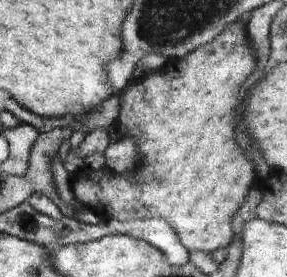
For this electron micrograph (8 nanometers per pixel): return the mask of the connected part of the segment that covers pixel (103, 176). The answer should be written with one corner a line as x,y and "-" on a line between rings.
235,21
230,24
220,35
217,35
211,42
197,47
193,52
185,55
185,58
170,60
162,68
151,74
145,74
143,78
131,80
129,86
123,88
122,101
120,104
120,111
117,125
127,126
129,132
127,137
134,137
136,143
139,145
138,155
140,160
131,172
121,174
121,172
112,171
111,168
105,166
103,169
95,170
89,166
83,166
80,171
72,175
71,188
74,192
75,200
100,214
104,218
119,219
120,221
147,219
153,217
164,218
177,232
179,240
187,250
207,251
213,253
217,249
225,250
235,238
235,230
232,228
233,217
237,211
244,206
244,202
248,198
248,192
251,191
251,184
253,184
253,164
247,158
245,152
237,145
235,141
235,108
237,108
237,96
239,96
240,88
244,86
244,82
256,71
258,54
249,42
248,30
246,24
242,21

